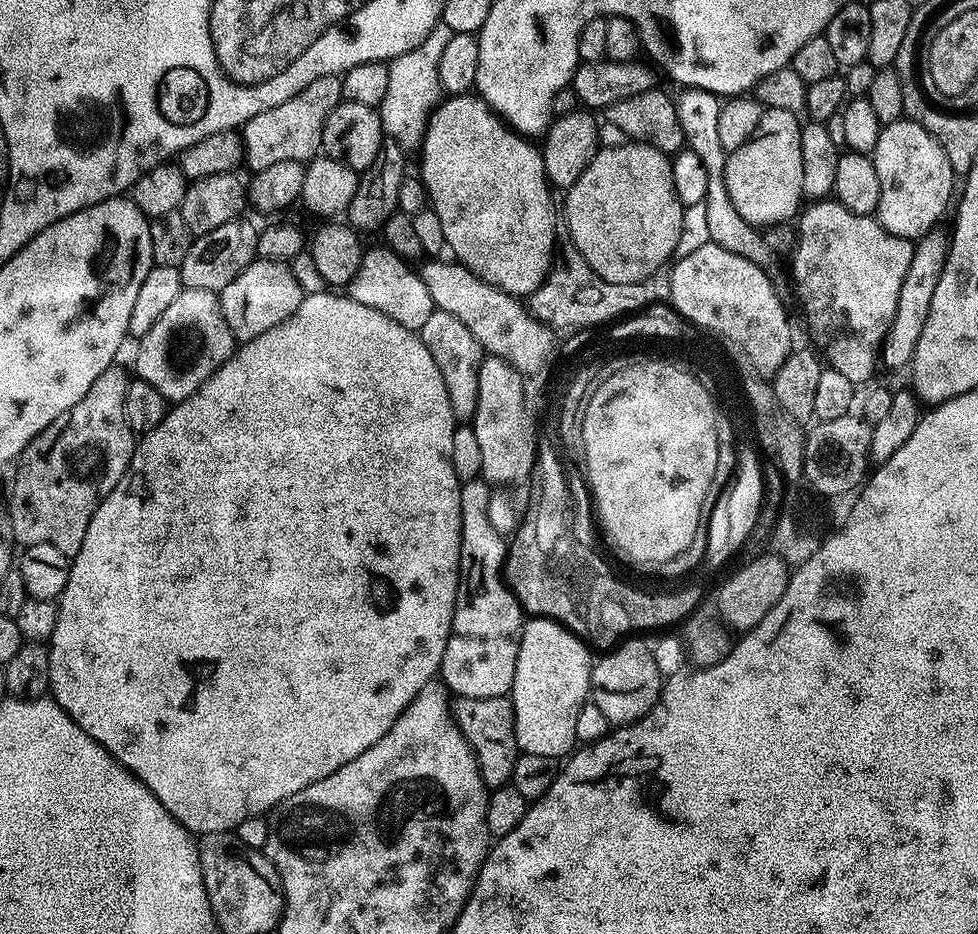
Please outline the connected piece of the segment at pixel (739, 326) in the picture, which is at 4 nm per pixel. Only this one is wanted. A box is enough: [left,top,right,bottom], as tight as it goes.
[668,242,794,378]

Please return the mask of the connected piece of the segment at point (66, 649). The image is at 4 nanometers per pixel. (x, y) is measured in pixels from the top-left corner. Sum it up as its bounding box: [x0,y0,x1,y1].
[48,290,461,834]

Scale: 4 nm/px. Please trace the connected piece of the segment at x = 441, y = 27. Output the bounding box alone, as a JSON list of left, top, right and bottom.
[378,24,452,150]

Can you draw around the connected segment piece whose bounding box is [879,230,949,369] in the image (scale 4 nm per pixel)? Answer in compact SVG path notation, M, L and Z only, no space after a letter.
M933 230L915 241L912 249L910 270L906 270L906 278L902 282L902 290L898 290L898 310L894 314L894 322L880 346L879 363L888 368L907 369L912 362L912 355L918 346L918 338L922 338L922 326L926 326L926 314L930 314L930 298L934 298L934 286L938 286L940 269L944 267L944 259L948 257L949 237Z

